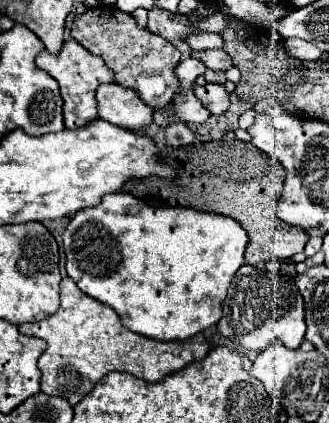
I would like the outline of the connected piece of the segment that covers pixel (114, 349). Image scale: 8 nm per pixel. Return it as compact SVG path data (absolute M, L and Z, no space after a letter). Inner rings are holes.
M71 278L61 280L59 310L41 322L21 324L19 332L25 336L39 336L47 342L47 350L37 362L41 370L41 390L49 396L67 398L71 406L83 400L107 372L121 370L147 382L159 382L171 372L201 360L209 352L203 334L195 334L183 342L157 342L129 332L111 306L101 304L99 300L95 302L91 296L83 294Z

